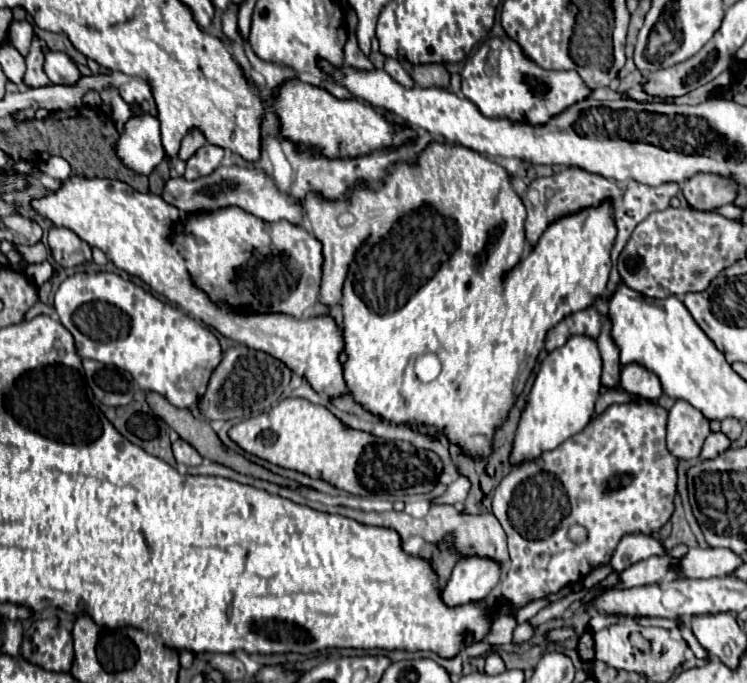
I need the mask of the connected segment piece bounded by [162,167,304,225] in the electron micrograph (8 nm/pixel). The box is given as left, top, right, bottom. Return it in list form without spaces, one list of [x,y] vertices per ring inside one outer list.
[[[218,167],[214,173],[208,177],[200,177],[194,181],[186,181],[180,177],[172,177],[166,187],[162,197],[176,205],[182,213],[198,213],[198,211],[212,211],[218,207],[226,205],[238,205],[244,211],[260,217],[262,221],[278,221],[286,219],[292,221],[294,225],[300,225],[304,219],[304,211],[300,205],[296,205],[294,199],[288,199],[278,191],[274,181],[260,169],[244,169],[244,167]]]

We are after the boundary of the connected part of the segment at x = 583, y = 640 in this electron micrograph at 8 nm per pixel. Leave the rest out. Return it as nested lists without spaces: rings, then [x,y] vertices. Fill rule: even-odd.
[[[586,627],[586,631],[584,631],[584,635],[580,635],[580,639],[578,639],[578,655],[580,655],[580,659],[582,659],[584,663],[596,659],[596,655],[594,655],[592,629],[588,629],[588,627]]]

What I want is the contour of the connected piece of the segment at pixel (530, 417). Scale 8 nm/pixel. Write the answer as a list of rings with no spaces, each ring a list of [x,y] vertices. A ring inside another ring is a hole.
[[[572,337],[564,347],[552,351],[536,375],[534,387],[528,395],[528,405],[520,417],[520,425],[514,439],[512,465],[524,459],[536,459],[548,449],[556,449],[568,437],[580,433],[594,415],[594,403],[600,389],[602,359],[596,341],[590,337]]]

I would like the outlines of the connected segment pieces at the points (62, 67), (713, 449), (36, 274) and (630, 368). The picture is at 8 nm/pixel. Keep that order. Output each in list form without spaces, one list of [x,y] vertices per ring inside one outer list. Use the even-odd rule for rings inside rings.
[[[46,53],[44,71],[48,79],[56,85],[76,85],[82,79],[82,73],[78,71],[76,63],[66,53]]]
[[[710,433],[710,437],[706,439],[706,443],[702,447],[700,459],[714,459],[720,453],[728,451],[728,447],[730,447],[730,439],[724,437],[724,433]]]
[[[44,261],[40,264],[29,265],[25,268],[25,275],[33,280],[38,287],[44,284],[51,278],[52,266],[48,261]]]
[[[632,363],[632,365],[626,365],[622,371],[624,371],[624,383],[622,383],[622,375],[620,375],[620,385],[624,387],[624,391],[652,399],[652,401],[656,401],[662,395],[660,379],[646,367]]]

